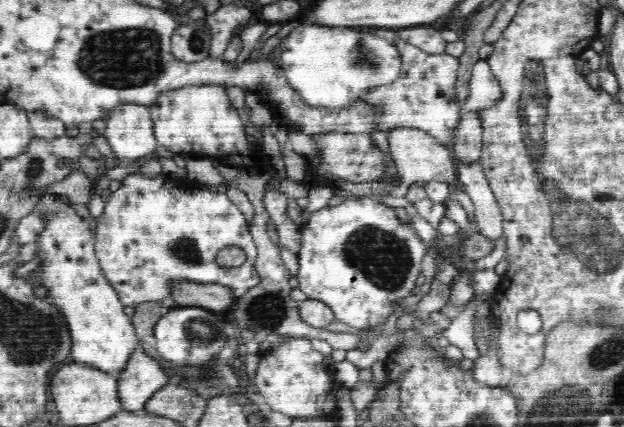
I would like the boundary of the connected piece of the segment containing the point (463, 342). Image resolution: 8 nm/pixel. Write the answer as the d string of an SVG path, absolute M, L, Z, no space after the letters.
M476 295L472 301L470 301L469 307L453 321L451 321L448 328L446 328L442 336L449 343L457 345L463 352L464 358L477 360L481 354L477 349L474 341L474 315L477 312L480 304L485 302L481 301L480 296Z

